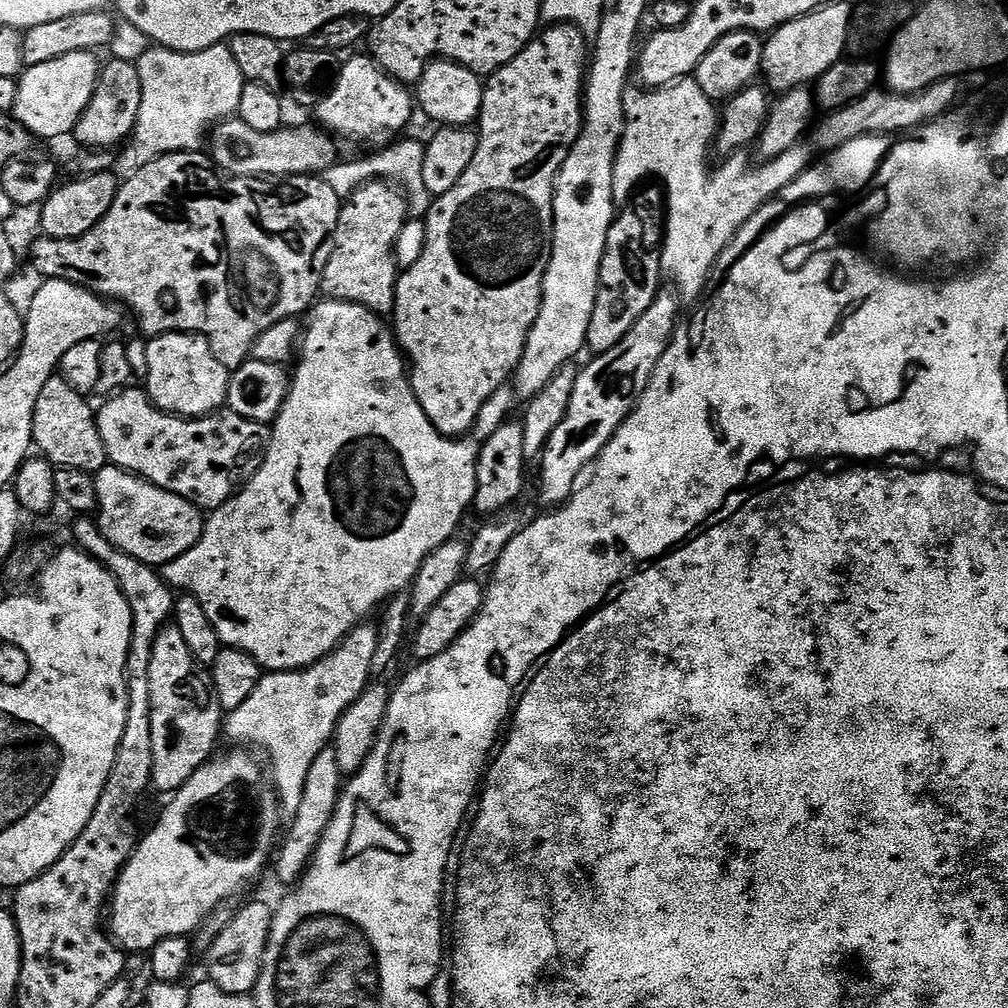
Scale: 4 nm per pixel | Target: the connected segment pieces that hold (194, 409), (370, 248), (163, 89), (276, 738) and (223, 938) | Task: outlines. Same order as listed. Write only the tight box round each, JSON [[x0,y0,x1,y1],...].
[[144,332,230,418],[322,180,410,314],[114,43,246,182],[222,622,378,814],[207,900,273,996]]

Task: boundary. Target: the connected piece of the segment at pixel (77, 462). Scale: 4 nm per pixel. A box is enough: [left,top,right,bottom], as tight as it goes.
[32,378,109,473]

